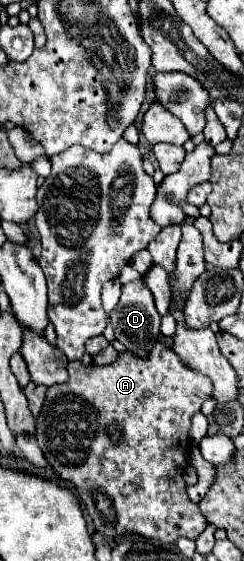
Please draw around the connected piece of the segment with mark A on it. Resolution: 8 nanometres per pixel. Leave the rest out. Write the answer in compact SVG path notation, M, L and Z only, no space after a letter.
M158 341L150 353L148 359L140 359L140 357L134 357L132 353L124 351L122 355L118 355L118 359L110 365L82 365L80 361L70 361L68 363L68 375L70 375L70 381L64 383L64 385L52 385L48 387L48 399L44 401L44 407L36 419L36 441L46 457L46 461L52 465L54 473L58 475L60 481L66 481L66 483L72 483L76 487L76 493L80 497L80 501L84 503L84 507L88 509L92 521L94 521L94 527L98 533L106 535L106 537L122 537L126 533L130 535L140 535L144 539L156 539L164 545L174 545L180 537L188 537L188 539L196 539L204 527L208 525L208 521L204 519L204 515L200 513L198 505L192 503L186 495L186 483L182 479L182 473L184 469L188 467L188 461L186 461L186 451L188 451L188 445L190 445L190 437L188 437L188 429L190 429L190 419L194 413L200 411L202 403L206 399L210 399L212 395L212 383L208 383L208 379L204 379L204 375L196 373L196 371L188 371L188 367L184 367L180 363L180 357L162 341Z

